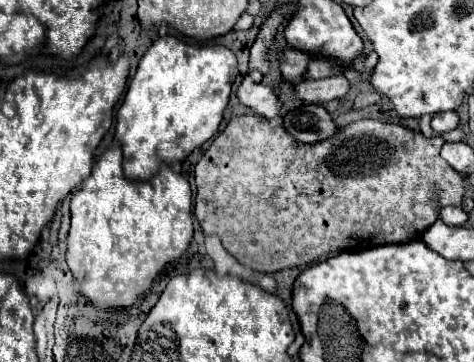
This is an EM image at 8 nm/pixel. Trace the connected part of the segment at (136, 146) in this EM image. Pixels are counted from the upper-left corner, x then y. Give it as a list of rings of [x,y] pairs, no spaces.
[[[176,35],[156,39],[140,59],[116,115],[116,137],[122,143],[126,177],[152,177],[160,163],[182,161],[214,137],[236,73],[236,55],[224,45],[194,45]]]

